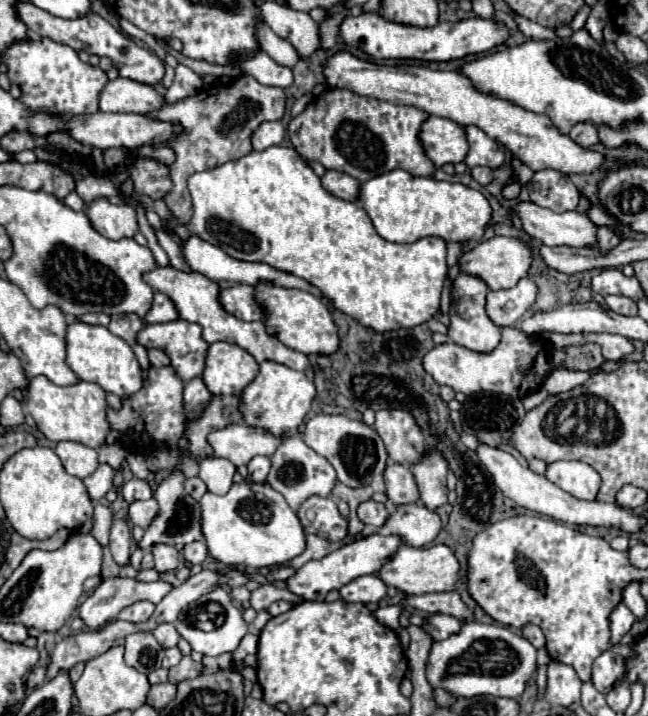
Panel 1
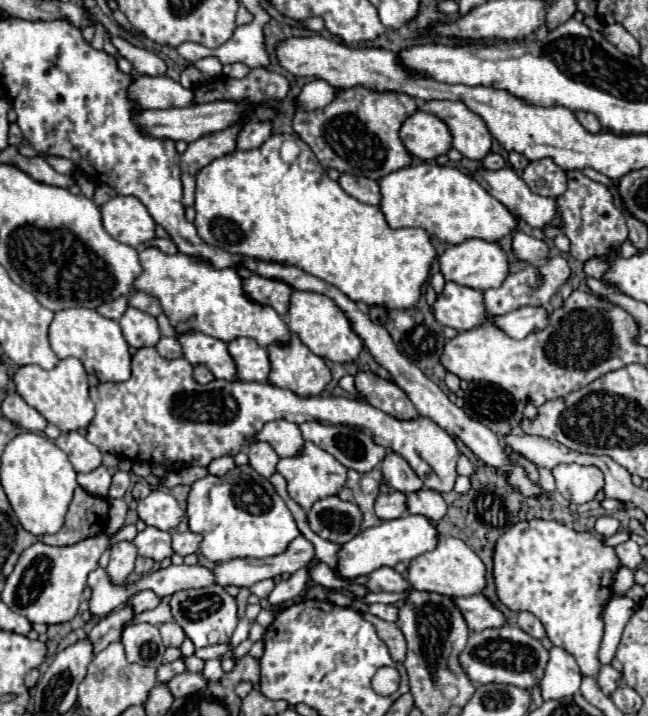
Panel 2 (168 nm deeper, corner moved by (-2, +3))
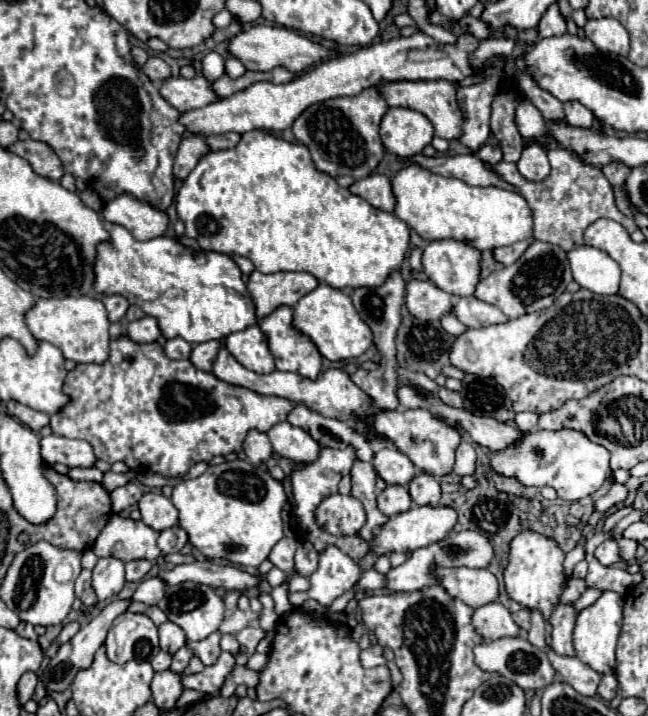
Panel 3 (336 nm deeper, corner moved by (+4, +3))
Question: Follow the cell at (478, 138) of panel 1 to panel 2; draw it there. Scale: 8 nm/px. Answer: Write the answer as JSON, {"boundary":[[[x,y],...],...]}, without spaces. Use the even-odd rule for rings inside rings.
{"boundary":[[[430,100],[422,106],[422,110],[436,114],[452,132],[452,146],[470,160],[482,160],[490,154],[492,134],[488,132],[484,120],[470,112],[462,102],[450,100]]]}

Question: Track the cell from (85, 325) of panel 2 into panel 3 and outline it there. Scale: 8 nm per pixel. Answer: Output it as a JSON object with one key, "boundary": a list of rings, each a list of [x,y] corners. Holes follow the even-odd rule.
{"boundary":[[[64,296],[36,300],[36,304],[24,314],[26,326],[36,340],[46,340],[60,348],[64,358],[84,364],[102,364],[110,352],[108,316],[102,300],[90,296]]]}

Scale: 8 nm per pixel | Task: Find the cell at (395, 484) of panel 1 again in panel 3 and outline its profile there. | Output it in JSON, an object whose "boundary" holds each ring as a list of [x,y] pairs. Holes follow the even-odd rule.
{"boundary":[[[394,446],[380,448],[374,454],[372,466],[374,466],[374,470],[378,472],[378,476],[386,484],[406,486],[414,478],[414,474],[416,474],[412,460],[404,452],[400,452],[398,448],[394,448]]]}

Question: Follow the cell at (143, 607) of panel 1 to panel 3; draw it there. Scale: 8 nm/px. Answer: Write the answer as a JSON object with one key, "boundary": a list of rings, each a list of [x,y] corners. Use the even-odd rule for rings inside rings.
{"boundary":[[[154,576],[154,578],[142,580],[132,598],[140,600],[140,602],[144,602],[148,606],[154,606],[154,604],[158,604],[162,600],[164,590],[166,590],[166,582],[160,576]]]}

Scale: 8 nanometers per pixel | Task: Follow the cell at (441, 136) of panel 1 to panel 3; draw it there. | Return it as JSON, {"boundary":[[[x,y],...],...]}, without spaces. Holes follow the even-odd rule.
{"boundary":[[[388,108],[380,124],[382,144],[388,152],[410,158],[420,154],[426,144],[434,138],[434,128],[426,116],[412,108]]]}

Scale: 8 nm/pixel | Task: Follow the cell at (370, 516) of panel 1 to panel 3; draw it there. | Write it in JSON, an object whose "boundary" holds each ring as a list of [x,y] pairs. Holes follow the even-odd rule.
{"boundary":[[[388,486],[378,496],[378,508],[386,516],[396,516],[412,508],[412,500],[406,486]]]}

